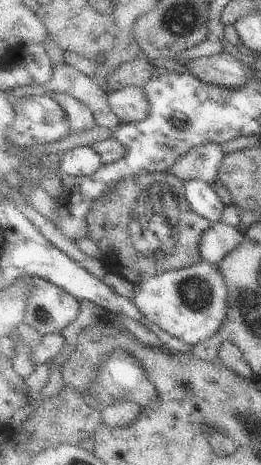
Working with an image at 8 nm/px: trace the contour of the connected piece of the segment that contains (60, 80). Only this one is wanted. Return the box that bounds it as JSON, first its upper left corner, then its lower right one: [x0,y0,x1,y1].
[21,63,124,129]

